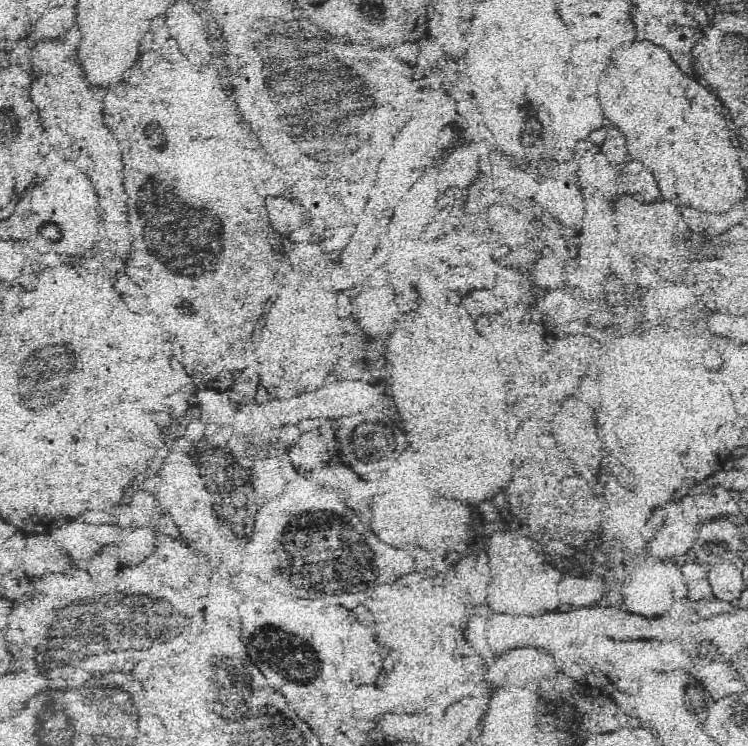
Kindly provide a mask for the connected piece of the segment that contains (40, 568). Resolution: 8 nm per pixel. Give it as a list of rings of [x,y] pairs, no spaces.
[[[32,532],[26,536],[22,560],[28,562],[28,574],[32,578],[48,572],[58,574],[72,562],[48,532]]]

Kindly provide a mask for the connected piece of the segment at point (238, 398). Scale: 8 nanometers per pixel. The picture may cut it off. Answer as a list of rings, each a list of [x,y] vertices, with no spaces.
[[[248,366],[238,374],[234,384],[230,385],[227,390],[228,396],[236,404],[251,402],[254,399],[254,394],[256,394],[258,384],[260,384],[258,370],[254,366]]]

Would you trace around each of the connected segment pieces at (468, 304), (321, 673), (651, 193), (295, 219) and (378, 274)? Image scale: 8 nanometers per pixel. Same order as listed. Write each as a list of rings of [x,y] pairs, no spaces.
[[[472,290],[464,296],[462,306],[466,308],[472,320],[478,320],[482,316],[496,314],[500,310],[500,300],[490,290]]]
[[[242,576],[234,584],[234,602],[240,610],[242,618],[242,640],[248,648],[250,662],[258,672],[266,678],[266,682],[284,694],[288,706],[312,728],[318,728],[328,708],[344,694],[346,686],[352,684],[374,684],[382,668],[382,644],[372,636],[368,628],[364,628],[352,612],[342,606],[328,604],[326,600],[306,600],[280,596],[268,590],[262,582],[250,576]]]
[[[636,160],[620,166],[620,178],[626,186],[626,190],[638,198],[640,202],[654,202],[660,196],[660,188],[654,180],[654,176]]]
[[[266,196],[264,206],[268,222],[278,234],[290,236],[296,228],[300,228],[300,212],[286,198]]]
[[[380,266],[368,280],[368,288],[386,288],[388,286],[388,266]]]

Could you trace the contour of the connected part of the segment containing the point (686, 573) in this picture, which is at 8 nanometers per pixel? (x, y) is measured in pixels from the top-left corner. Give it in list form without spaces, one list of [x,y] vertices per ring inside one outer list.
[[[686,562],[682,568],[682,578],[686,582],[686,598],[692,602],[698,600],[714,600],[708,586],[708,568],[698,562]]]

